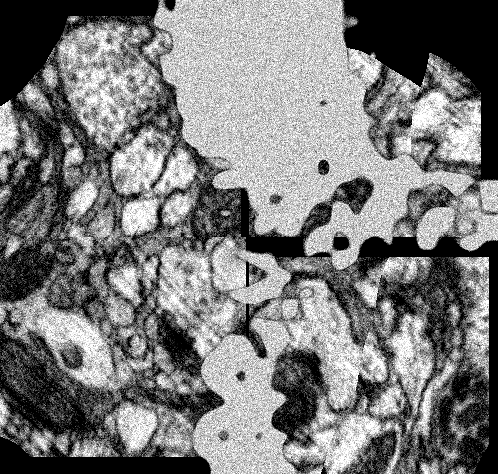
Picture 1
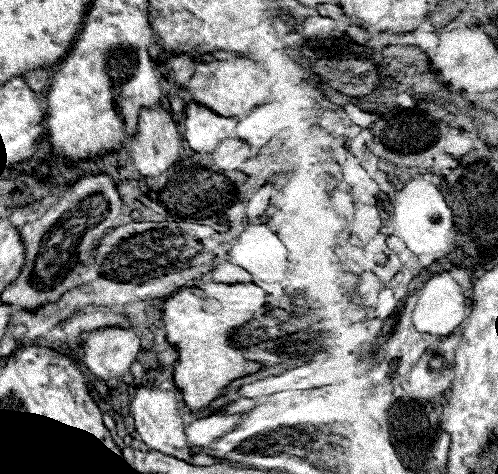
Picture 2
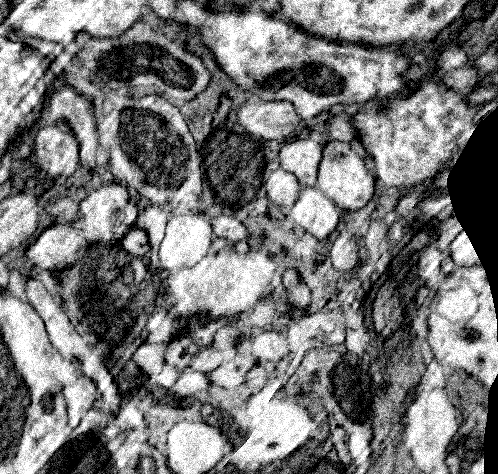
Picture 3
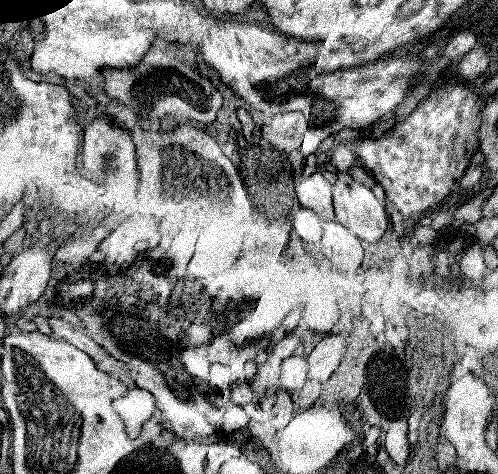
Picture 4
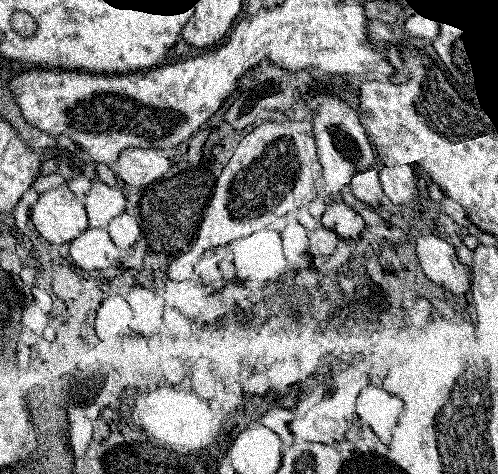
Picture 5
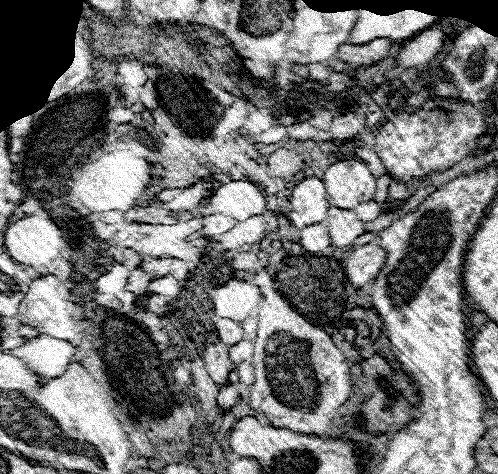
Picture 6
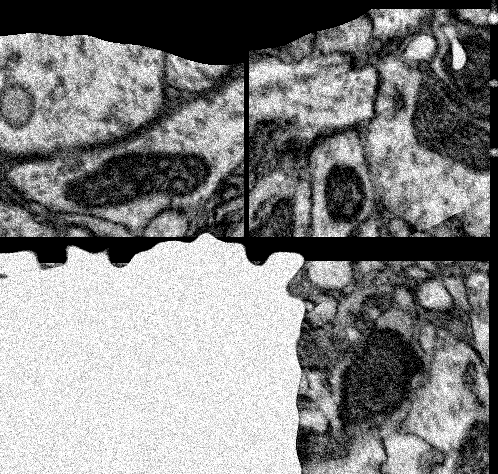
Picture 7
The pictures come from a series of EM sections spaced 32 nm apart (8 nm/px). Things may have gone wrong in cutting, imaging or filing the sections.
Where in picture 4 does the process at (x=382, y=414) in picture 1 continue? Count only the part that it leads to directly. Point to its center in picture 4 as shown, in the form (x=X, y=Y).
(x=24, y=325)

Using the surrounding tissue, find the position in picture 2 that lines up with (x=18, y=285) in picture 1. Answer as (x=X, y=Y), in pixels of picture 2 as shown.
(x=419, y=141)

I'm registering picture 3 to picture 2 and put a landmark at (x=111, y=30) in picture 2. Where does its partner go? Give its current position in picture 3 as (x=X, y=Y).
(x=344, y=67)

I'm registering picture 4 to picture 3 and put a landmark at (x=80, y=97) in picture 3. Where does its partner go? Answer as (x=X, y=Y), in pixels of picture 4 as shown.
(x=115, y=137)

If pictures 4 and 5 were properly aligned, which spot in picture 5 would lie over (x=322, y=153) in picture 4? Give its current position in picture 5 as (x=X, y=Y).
(x=87, y=160)

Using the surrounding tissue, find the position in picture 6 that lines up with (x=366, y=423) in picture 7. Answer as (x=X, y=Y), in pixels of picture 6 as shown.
(x=96, y=329)

